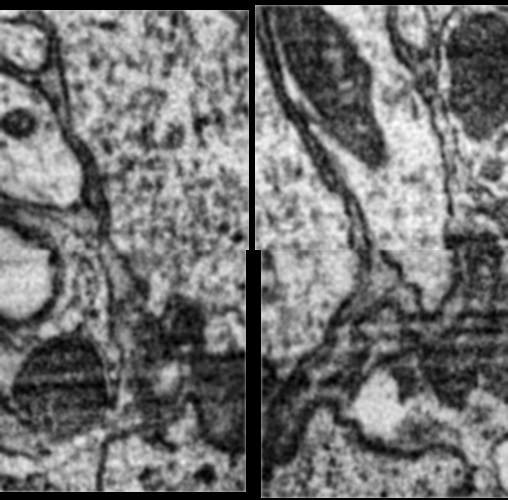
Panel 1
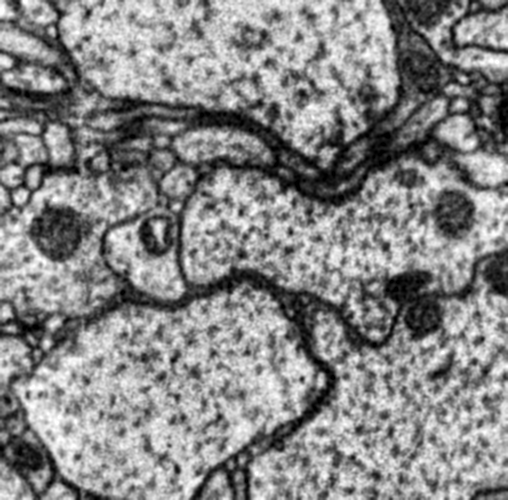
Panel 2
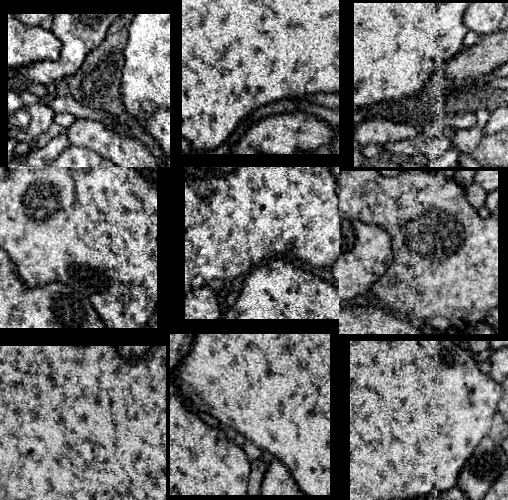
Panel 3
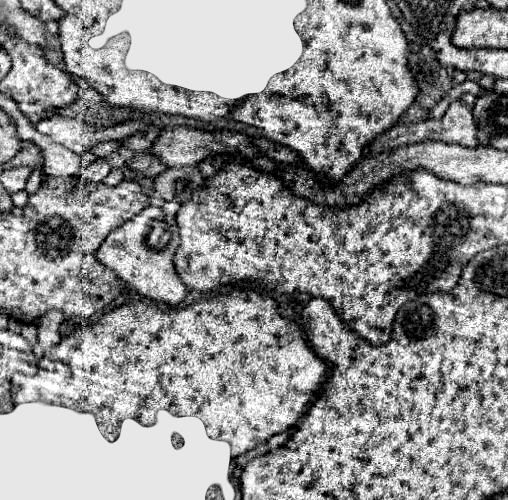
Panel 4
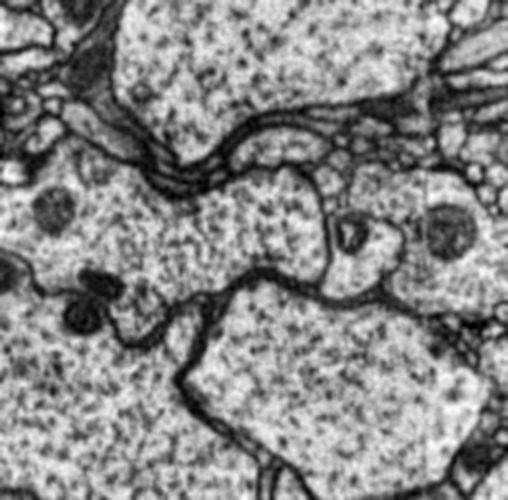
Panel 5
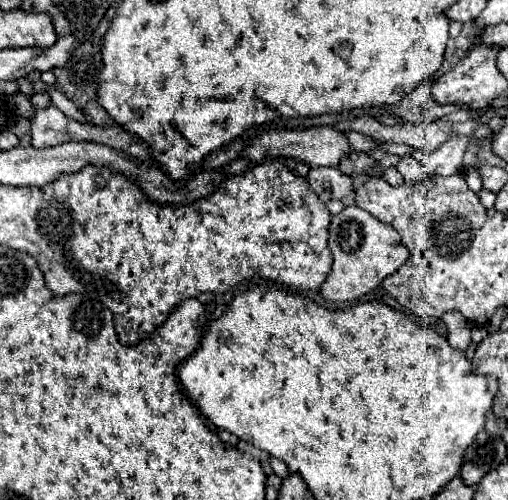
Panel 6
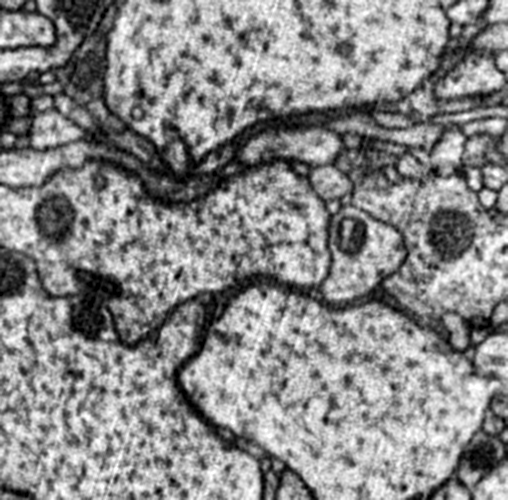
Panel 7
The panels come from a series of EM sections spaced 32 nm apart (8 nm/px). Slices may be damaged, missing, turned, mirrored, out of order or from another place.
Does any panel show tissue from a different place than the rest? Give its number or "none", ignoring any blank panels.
1

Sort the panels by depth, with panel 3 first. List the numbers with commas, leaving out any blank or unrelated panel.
3, 5, 2, 7, 6, 4

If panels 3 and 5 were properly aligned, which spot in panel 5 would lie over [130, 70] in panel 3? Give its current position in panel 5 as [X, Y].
[122, 56]

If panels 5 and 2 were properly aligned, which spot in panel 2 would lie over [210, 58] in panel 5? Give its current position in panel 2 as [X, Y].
[297, 58]

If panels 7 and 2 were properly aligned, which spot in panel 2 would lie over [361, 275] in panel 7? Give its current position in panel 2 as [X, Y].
[146, 275]

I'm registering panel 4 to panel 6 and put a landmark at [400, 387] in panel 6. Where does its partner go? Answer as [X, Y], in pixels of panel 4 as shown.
[107, 387]

